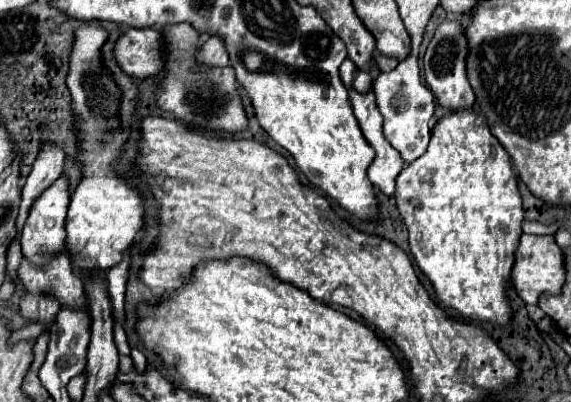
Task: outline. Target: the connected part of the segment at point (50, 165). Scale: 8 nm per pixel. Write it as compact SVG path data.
M46 143L34 165L32 165L32 171L22 187L22 203L20 203L20 215L18 215L18 231L20 227L24 225L24 219L28 217L28 211L30 211L30 205L32 201L46 189L50 187L52 181L56 181L62 171L64 171L64 159L66 159L66 153L60 149L60 147L54 147L50 143Z

